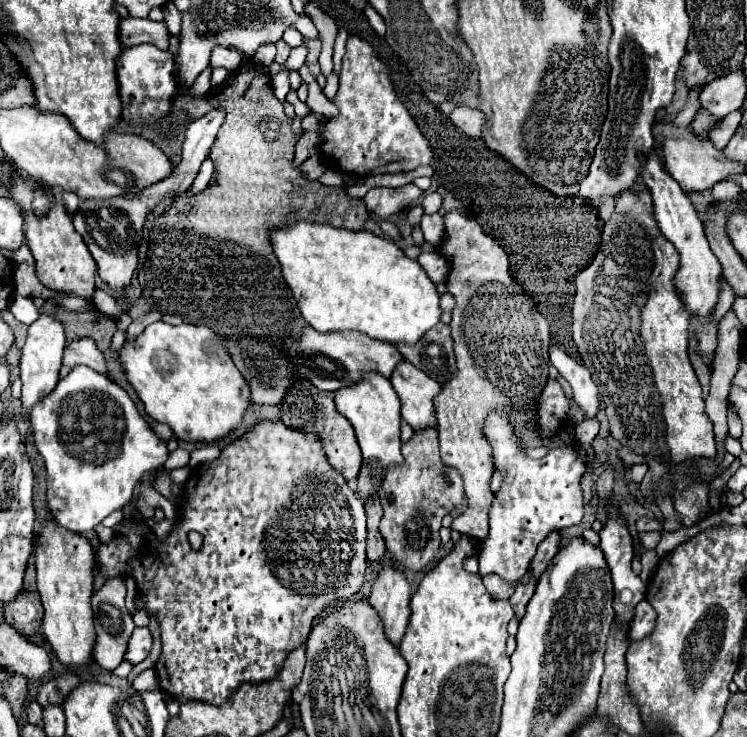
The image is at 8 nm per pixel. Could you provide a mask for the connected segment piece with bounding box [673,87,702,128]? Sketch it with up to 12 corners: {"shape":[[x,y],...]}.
{"shape":[[702,87],[688,93],[688,103],[673,120],[674,125],[687,128],[699,110],[698,95]]}

